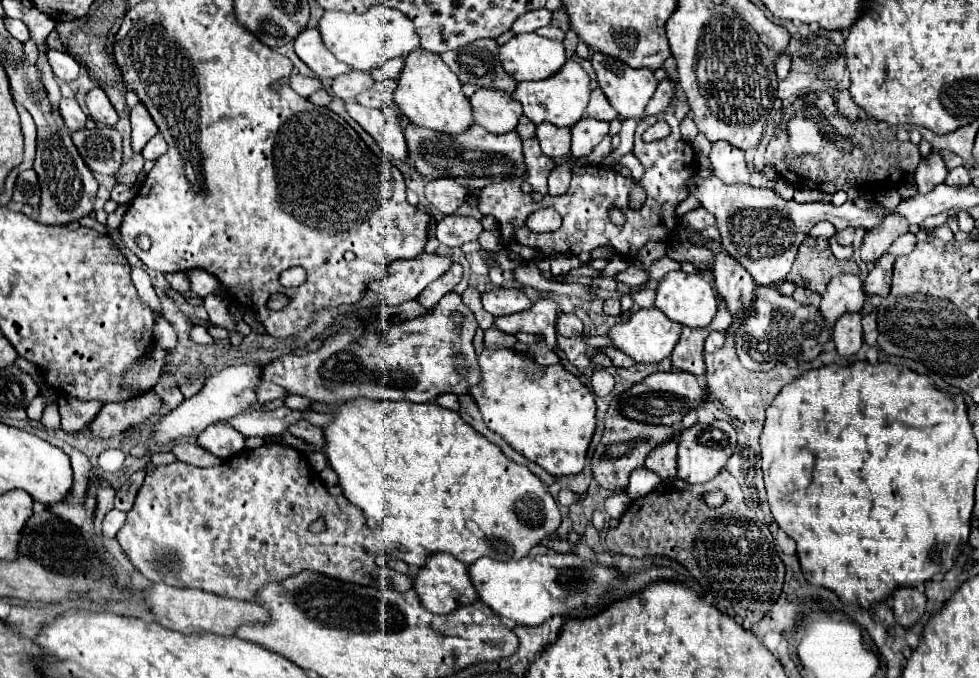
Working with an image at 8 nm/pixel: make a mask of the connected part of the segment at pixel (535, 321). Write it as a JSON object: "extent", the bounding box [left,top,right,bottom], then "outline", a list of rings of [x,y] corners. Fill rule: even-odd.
{"extent":[493,299,559,349],"outline":[[[539,299],[529,311],[497,317],[493,321],[493,327],[509,335],[517,335],[517,333],[543,335],[547,341],[547,347],[555,349],[557,347],[557,331],[555,331],[557,315],[559,315],[559,307],[555,301]]]}

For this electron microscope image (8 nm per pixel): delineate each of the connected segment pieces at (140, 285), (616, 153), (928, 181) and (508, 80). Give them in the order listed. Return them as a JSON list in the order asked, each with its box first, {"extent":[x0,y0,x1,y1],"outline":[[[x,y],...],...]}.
[{"extent":[131,269,161,311],"outline":[[[133,269],[131,271],[131,277],[133,277],[133,283],[137,287],[137,295],[139,295],[139,301],[143,305],[147,305],[149,309],[153,311],[161,311],[161,303],[159,303],[159,297],[151,285],[151,279],[149,275],[143,271],[143,269]]]},{"extent":[613,119,637,161],"outline":[[[625,119],[623,125],[621,125],[621,131],[619,131],[619,137],[621,137],[621,145],[617,149],[613,149],[613,159],[619,161],[621,155],[629,153],[633,149],[633,133],[635,133],[635,127],[637,127],[637,121],[629,121]]]},{"extent":[915,153,947,193],"outline":[[[931,153],[927,159],[921,159],[917,171],[915,171],[915,183],[919,193],[929,193],[933,187],[943,183],[947,177],[945,163],[939,153]]]},{"extent":[441,39,517,93],"outline":[[[479,39],[461,49],[441,53],[443,63],[459,77],[461,83],[475,83],[487,89],[503,89],[513,93],[517,81],[501,69],[499,45],[495,39]]]}]

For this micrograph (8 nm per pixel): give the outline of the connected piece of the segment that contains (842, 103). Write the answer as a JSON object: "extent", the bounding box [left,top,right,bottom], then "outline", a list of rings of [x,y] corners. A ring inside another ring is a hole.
{"extent":[833,89,867,121],"outline":[[[839,89],[837,93],[833,93],[835,97],[835,105],[839,109],[839,113],[847,119],[847,121],[857,121],[857,119],[865,119],[867,115],[855,105],[855,101],[851,99],[847,89]]]}

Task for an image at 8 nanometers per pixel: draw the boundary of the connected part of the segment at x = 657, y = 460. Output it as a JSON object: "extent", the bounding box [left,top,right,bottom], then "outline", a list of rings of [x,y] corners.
{"extent":[647,441,677,479],"outline":[[[669,441],[653,449],[647,457],[647,465],[651,465],[651,471],[661,479],[677,477],[677,443]]]}

